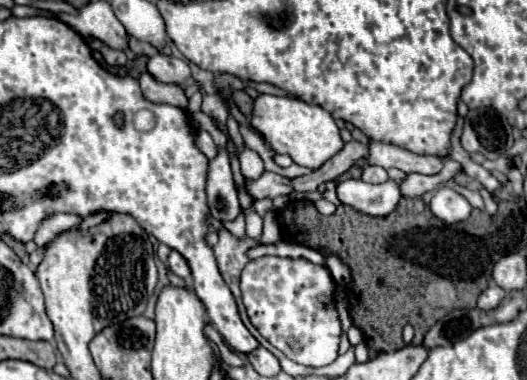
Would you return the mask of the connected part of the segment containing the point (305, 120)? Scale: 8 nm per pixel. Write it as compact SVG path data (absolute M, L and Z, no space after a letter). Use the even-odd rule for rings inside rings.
M262 94L260 98L254 100L254 110L250 120L252 120L252 126L266 136L266 142L274 152L288 154L298 166L306 166L310 170L320 168L326 160L330 160L344 148L344 142L340 138L340 130L334 118L324 108L306 104L302 100Z

